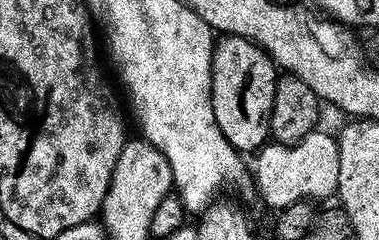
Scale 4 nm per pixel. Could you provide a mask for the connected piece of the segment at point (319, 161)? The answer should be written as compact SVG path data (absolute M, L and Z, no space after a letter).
M323 128L311 130L309 136L294 142L292 146L264 145L254 158L255 190L263 197L264 204L275 206L276 211L313 198L327 198L330 194L332 197L338 191L339 146L336 139L332 135L330 138Z

